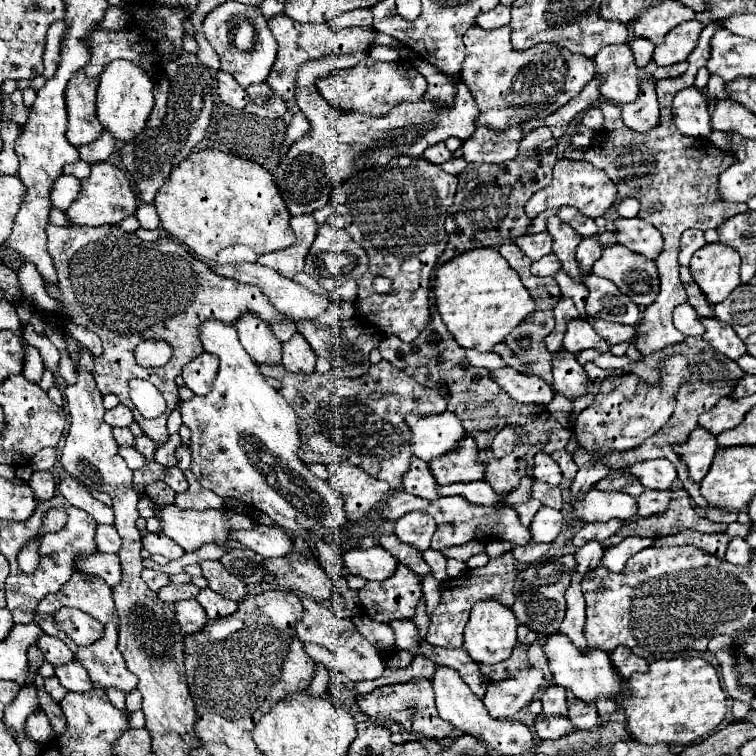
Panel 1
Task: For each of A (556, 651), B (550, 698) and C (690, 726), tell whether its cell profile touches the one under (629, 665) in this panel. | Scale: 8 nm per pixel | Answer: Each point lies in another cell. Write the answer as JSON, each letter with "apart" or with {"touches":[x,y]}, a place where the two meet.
{"A":{"touches":[615,668]},"B":"apart","C":{"touches":[638,671]}}

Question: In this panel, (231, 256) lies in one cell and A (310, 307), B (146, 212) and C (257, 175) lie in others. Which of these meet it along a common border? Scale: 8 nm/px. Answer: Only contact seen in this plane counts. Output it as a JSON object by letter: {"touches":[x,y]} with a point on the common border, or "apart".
{"A":{"touches":[234,264]},"B":"apart","C":{"touches":[237,244]}}

